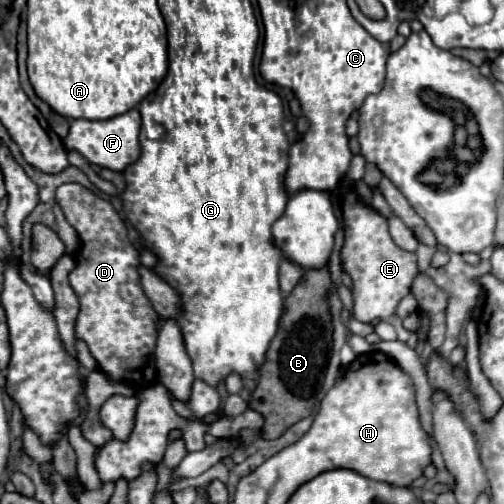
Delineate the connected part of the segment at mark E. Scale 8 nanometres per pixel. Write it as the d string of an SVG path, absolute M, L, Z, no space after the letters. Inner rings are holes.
M351 191L343 205L345 221L345 245L341 251L347 273L353 279L353 311L363 323L373 319L387 319L395 313L399 301L409 293L411 283L417 275L415 253L397 247L389 235L389 225L377 211L367 209L359 203L355 191Z

